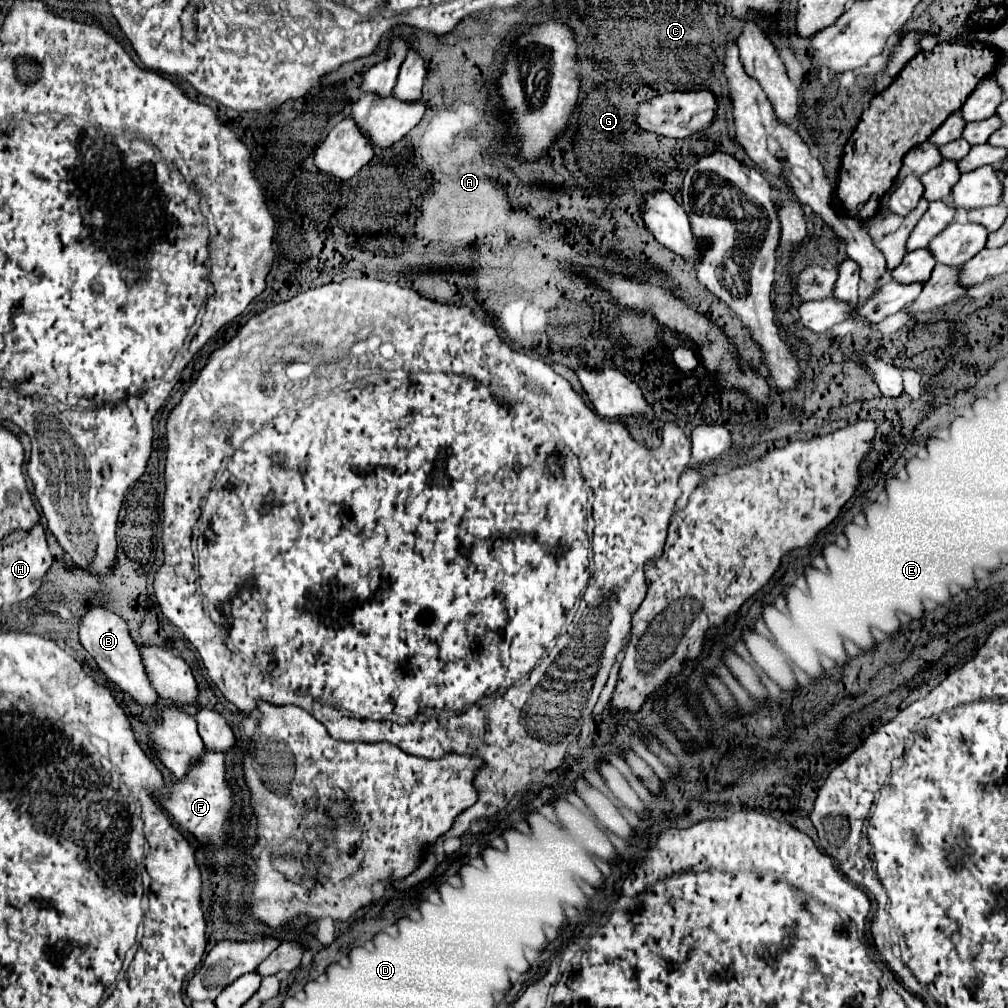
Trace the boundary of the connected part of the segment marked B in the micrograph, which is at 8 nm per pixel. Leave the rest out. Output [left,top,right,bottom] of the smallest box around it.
[79,608,159,708]

